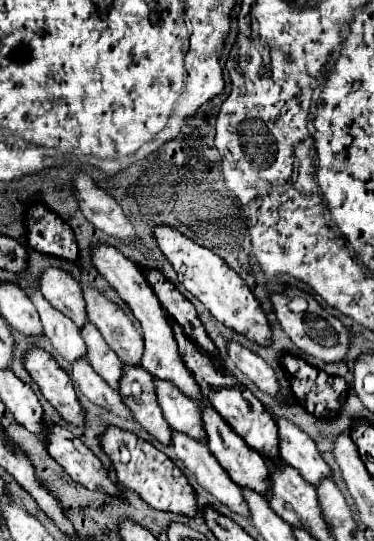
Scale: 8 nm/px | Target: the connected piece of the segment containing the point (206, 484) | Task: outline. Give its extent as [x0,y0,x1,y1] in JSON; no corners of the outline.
[172,431,250,519]

